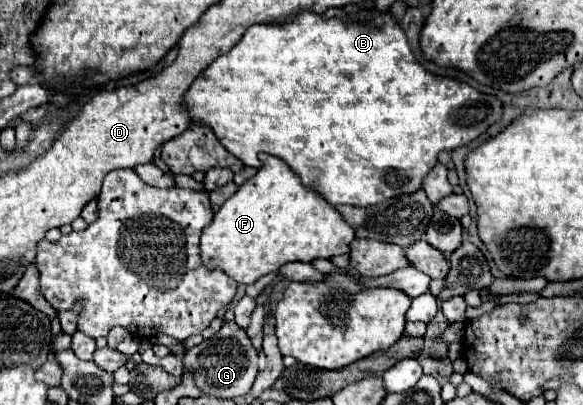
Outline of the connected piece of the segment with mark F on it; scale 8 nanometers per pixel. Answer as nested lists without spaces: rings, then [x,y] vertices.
[[[267,156],[257,174],[239,186],[203,230],[201,258],[207,268],[221,268],[237,282],[253,284],[287,262],[349,254],[353,240],[355,230],[317,190],[307,188],[285,160]]]

